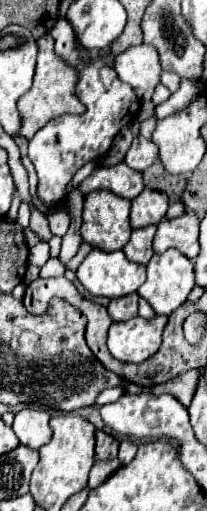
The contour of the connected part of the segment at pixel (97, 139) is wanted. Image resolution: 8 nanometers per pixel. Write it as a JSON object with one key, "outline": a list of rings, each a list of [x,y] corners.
{"outline":[[[59,18],[57,24],[49,32],[55,38],[55,52],[63,60],[69,60],[79,70],[79,84],[77,84],[77,96],[87,106],[87,110],[81,116],[69,116],[63,114],[51,122],[47,122],[31,140],[29,140],[29,160],[35,166],[39,184],[37,184],[37,196],[43,204],[55,206],[67,198],[67,186],[77,174],[77,170],[87,164],[89,160],[103,156],[109,148],[117,132],[129,124],[141,106],[139,98],[135,96],[133,88],[129,84],[123,84],[115,70],[105,66],[101,58],[93,58],[87,66],[81,64],[73,44],[73,28],[65,18]]]}

